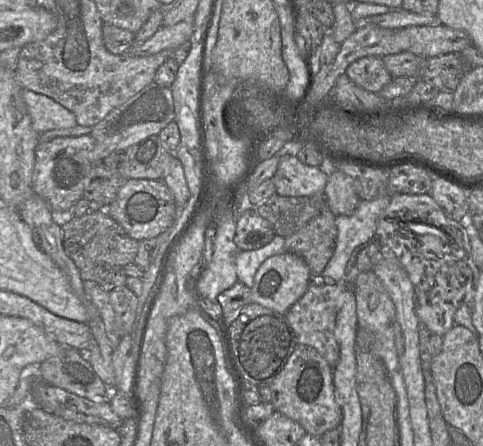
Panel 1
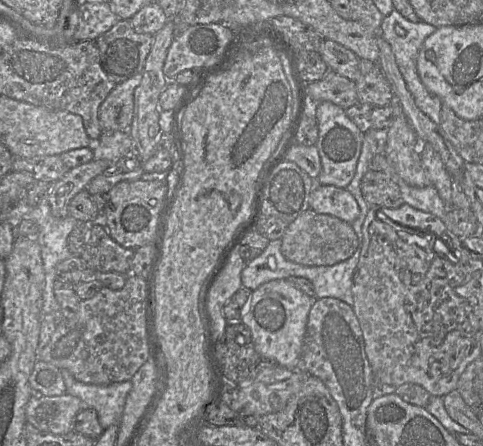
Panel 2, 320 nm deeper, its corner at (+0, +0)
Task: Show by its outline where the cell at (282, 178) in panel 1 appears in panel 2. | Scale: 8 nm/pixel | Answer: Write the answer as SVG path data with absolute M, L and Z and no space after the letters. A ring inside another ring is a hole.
M315 180L310 195L310 208L317 213L328 214L350 224L360 213L358 202L346 188L316 184Z

